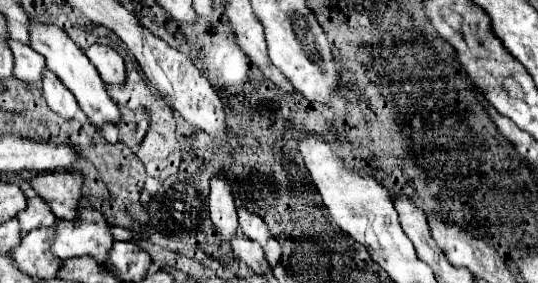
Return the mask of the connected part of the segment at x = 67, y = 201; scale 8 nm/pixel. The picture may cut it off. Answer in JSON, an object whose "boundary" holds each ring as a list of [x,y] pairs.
{"boundary":[[[75,171],[41,173],[27,181],[37,195],[51,207],[57,219],[73,219],[77,215],[77,203],[81,199],[81,175]]]}

